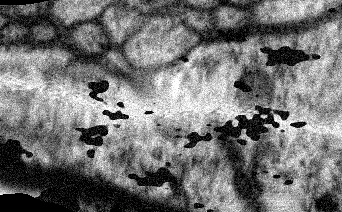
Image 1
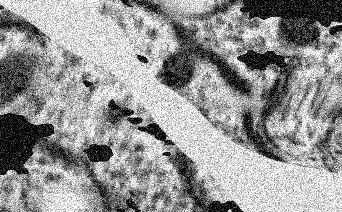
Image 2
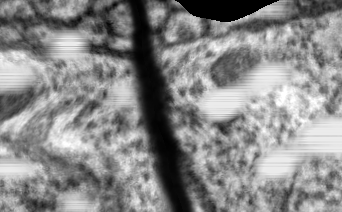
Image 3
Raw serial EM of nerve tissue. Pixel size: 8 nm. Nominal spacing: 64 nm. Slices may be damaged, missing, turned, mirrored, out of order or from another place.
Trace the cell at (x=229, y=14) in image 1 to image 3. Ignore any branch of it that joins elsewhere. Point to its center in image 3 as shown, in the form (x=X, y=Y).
(x=180, y=26)

